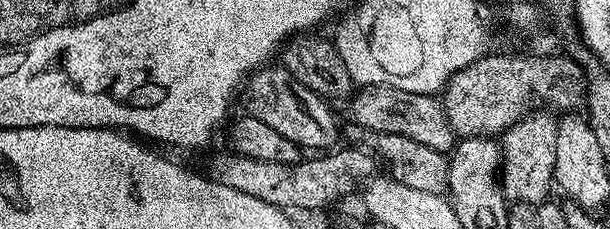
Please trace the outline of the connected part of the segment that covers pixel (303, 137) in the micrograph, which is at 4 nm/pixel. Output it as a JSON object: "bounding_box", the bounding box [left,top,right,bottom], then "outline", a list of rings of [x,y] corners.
{"bounding_box":[244,64,339,152],"outline":[[[266,64],[260,70],[253,71],[244,83],[244,113],[255,120],[263,120],[263,124],[275,128],[275,132],[287,136],[287,140],[291,140],[306,151],[325,152],[336,147],[339,126],[337,130],[337,122],[329,111],[330,103],[311,88],[299,84],[299,80],[295,80],[284,65],[273,65]]]}

